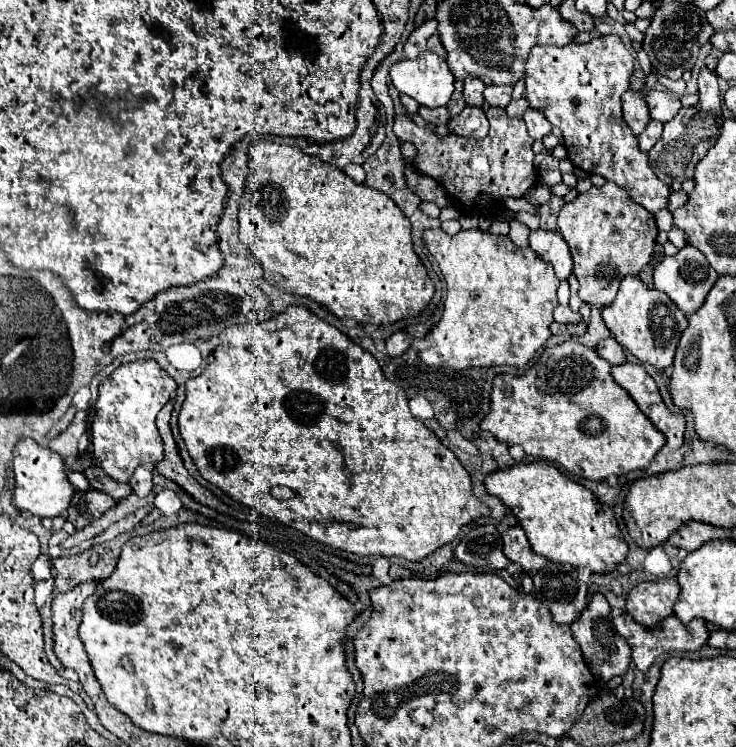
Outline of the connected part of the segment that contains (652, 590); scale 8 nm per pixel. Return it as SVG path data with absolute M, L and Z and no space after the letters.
M676 579L648 581L636 585L626 595L626 611L640 623L654 627L666 617L674 615L674 605L680 597L680 585Z

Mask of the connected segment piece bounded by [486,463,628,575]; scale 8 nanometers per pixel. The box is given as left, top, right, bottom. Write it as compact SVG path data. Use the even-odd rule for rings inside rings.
M528 463L528 465L514 465L508 469L494 471L492 475L486 477L486 491L498 497L518 517L518 523L524 527L528 541L538 555L544 555L552 561L568 563L574 567L588 567L592 573L598 573L598 575L616 571L616 567L628 557L628 545L618 529L614 511L608 505L602 505L592 491L568 479L552 465Z

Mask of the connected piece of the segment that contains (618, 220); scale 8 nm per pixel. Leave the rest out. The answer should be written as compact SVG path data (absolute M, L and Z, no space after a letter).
M616 183L592 187L580 193L576 201L566 203L558 213L558 231L570 247L574 259L574 275L580 283L580 299L590 305L610 305L618 285L626 275L638 275L650 261L658 227L654 215L640 207Z

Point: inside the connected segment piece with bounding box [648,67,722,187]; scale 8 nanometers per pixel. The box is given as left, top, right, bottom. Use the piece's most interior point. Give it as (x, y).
(686, 138)

